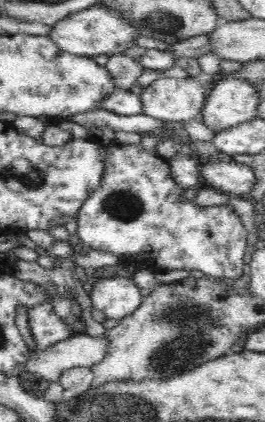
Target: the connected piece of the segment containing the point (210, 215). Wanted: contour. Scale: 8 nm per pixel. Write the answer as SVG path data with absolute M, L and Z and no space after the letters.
M119 142L110 143L110 162L108 162L108 170L106 170L106 176L104 176L104 182L102 182L102 188L98 192L94 192L86 202L81 206L80 214L78 216L78 236L81 239L82 245L88 250L102 250L102 252L111 252L112 254L127 256L132 262L133 257L143 251L142 255L144 262L154 272L171 270L171 269L184 269L192 271L194 273L218 277L224 281L231 282L242 278L247 272L248 268L248 232L244 229L239 216L229 207L229 205L219 205L214 207L207 207L201 209L194 202L189 201L187 203L180 202L179 197L181 192L175 186L174 180L171 178L169 164L163 160L157 154L148 154L140 145L121 145Z

